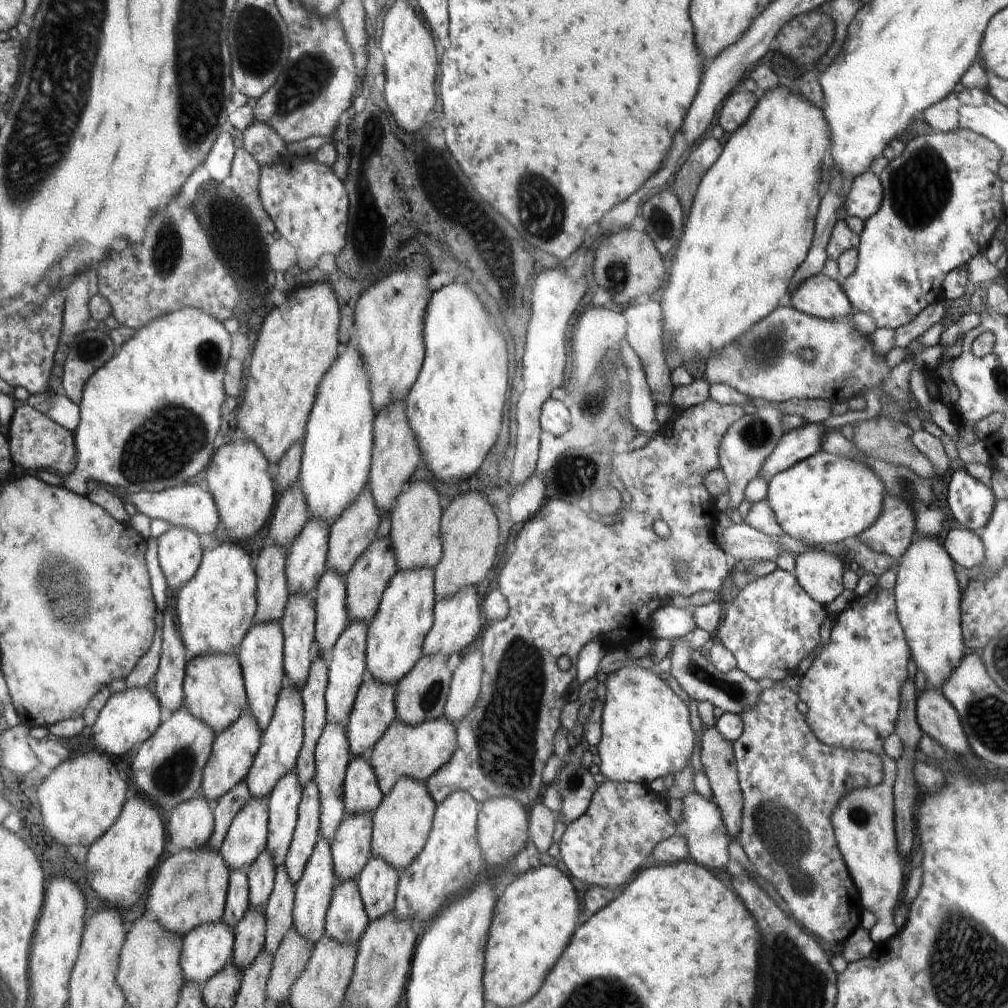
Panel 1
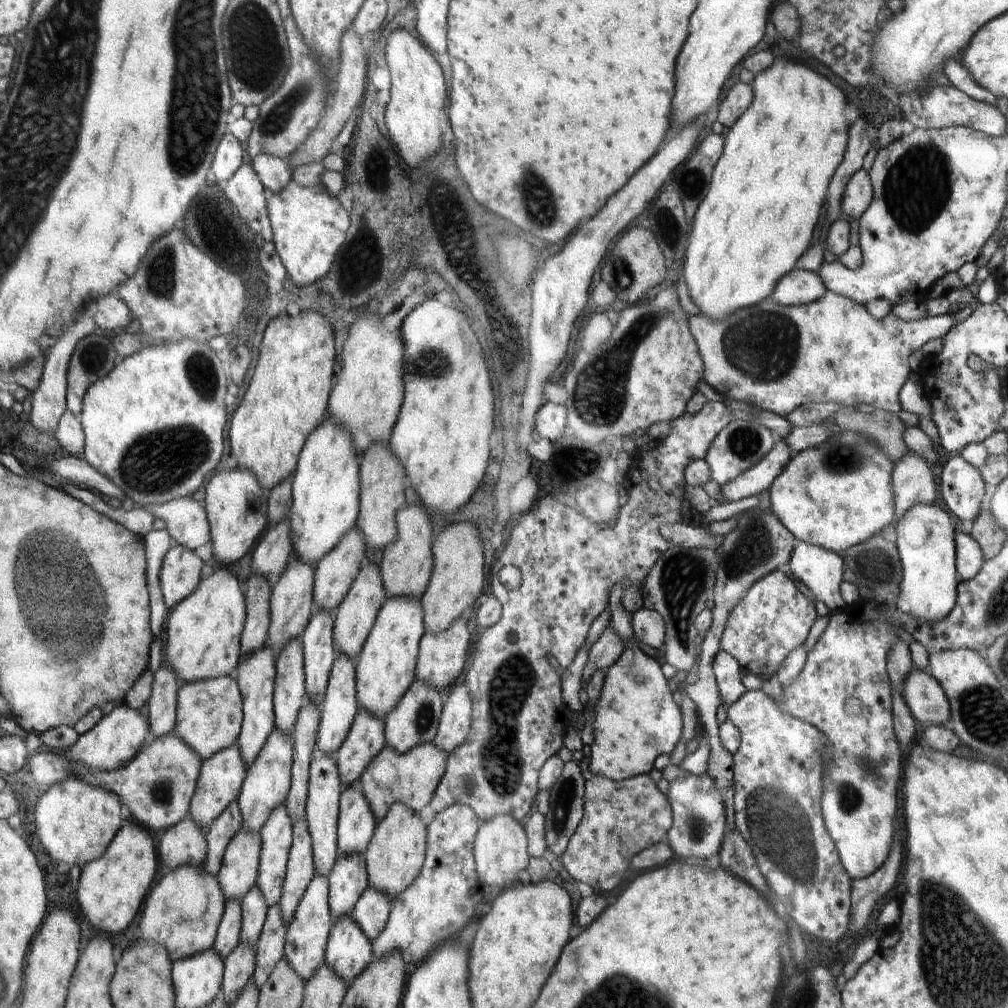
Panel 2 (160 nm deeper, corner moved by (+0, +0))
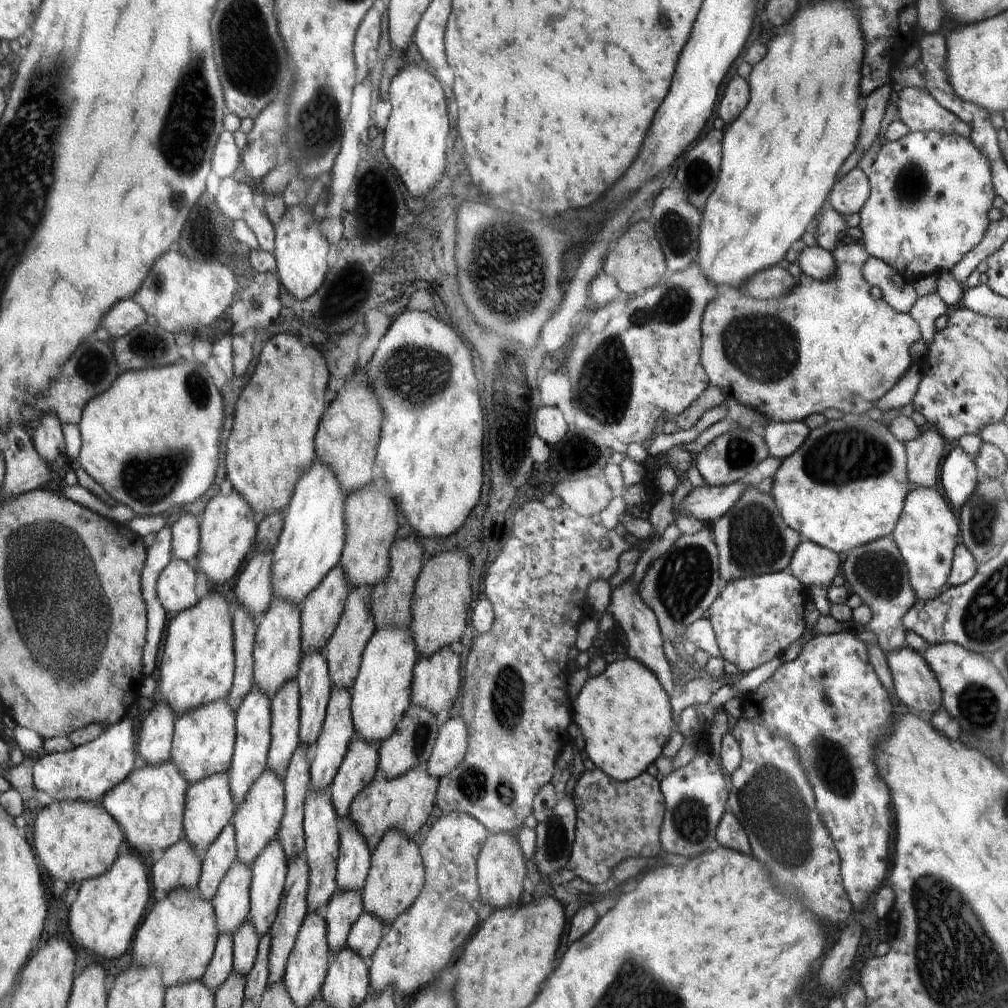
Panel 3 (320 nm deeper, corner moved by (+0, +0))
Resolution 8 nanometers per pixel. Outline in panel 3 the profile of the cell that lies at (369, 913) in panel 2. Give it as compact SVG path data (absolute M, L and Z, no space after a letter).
M363 911L358 920L353 922L346 944L358 956L368 961L378 948L385 930L386 924L382 920L368 911Z

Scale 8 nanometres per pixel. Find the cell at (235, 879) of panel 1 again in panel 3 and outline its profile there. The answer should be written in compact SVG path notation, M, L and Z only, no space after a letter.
M219 933L214 958L212 958L207 972L201 978L212 991L215 991L229 977L229 974L234 971L233 936L228 933Z

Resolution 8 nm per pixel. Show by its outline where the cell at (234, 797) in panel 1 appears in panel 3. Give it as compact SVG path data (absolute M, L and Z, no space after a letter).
M228 824L214 842L202 862L199 878L199 896L211 901L232 863L237 860L234 825Z

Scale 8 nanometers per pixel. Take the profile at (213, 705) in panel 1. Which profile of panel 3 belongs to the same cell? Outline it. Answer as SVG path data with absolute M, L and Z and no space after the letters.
M224 700L203 706L202 709L198 708L194 713L173 722L171 761L189 786L206 781L210 777L220 777L231 768L238 736L235 714Z

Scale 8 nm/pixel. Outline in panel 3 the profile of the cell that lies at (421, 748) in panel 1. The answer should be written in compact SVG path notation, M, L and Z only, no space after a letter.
M426 766L411 768L396 779L388 779L379 773L371 784L356 796L349 816L365 838L370 851L375 849L390 829L398 829L402 834L417 839L416 832L424 826L434 808L436 788L439 788L438 780L428 774Z

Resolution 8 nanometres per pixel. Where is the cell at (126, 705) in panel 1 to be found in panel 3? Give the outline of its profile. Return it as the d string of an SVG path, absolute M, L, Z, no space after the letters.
M130 718L110 725L92 742L61 753L35 756L33 770L35 788L43 790L55 801L84 801L101 805L105 795L120 786L134 768L134 734Z

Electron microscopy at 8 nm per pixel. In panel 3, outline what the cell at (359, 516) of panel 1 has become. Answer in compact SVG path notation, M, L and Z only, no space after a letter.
M338 564L327 574L320 586L313 590L312 594L302 603L302 645L304 653L324 650L340 620L342 620L351 589L352 586L350 579L347 578L347 571L343 569L342 565Z

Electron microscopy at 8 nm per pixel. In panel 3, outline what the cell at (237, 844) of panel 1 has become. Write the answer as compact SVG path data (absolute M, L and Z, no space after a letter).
M234 861L212 897L220 933L234 935L250 917L251 870L248 865Z

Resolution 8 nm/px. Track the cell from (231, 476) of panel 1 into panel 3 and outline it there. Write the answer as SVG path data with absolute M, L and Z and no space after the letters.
M236 491L228 496L218 493L205 506L201 513L200 544L197 558L197 568L204 574L208 582L214 586L222 586L232 580L240 568L244 558L255 540L256 524L251 506Z

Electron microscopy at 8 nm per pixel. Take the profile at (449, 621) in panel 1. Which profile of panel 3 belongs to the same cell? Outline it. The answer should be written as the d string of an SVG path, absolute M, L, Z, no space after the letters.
M454 646L440 649L429 657L418 658L414 668L411 704L437 715L450 710L460 692L460 657Z

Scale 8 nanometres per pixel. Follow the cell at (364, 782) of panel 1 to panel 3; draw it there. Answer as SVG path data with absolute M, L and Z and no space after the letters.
M348 816L340 824L339 885L341 891L361 891L371 865L371 851L365 838Z

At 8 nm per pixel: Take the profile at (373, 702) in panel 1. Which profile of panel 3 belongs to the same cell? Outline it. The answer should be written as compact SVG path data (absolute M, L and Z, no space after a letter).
M356 734L330 786L331 802L340 818L349 816L358 794L380 773L379 747Z

